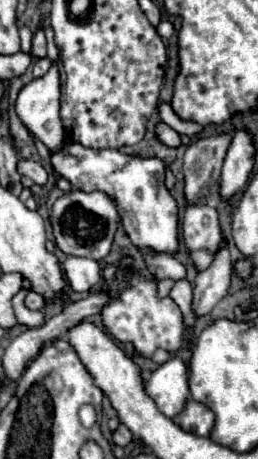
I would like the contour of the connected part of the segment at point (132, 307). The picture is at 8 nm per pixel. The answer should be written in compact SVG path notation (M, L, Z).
M122 250L120 254L118 274L122 276L122 288L118 290L118 296L102 308L102 322L106 332L118 344L132 342L136 350L146 358L150 358L158 348L174 356L182 346L182 334L184 334L182 312L176 306L176 302L170 296L166 298L158 296L156 280L150 280L144 274L140 274L140 270L134 266L134 258L126 250Z

